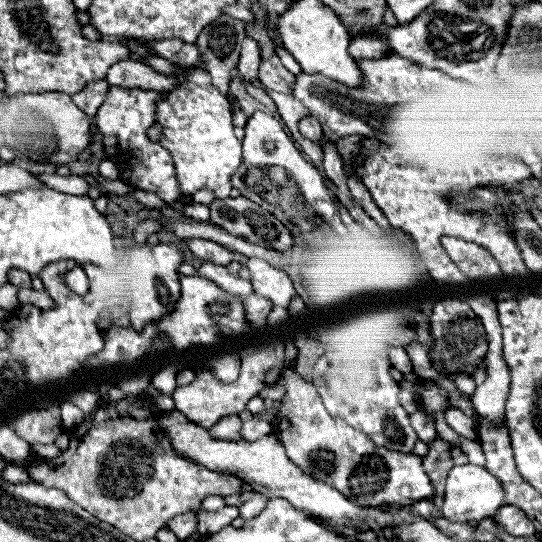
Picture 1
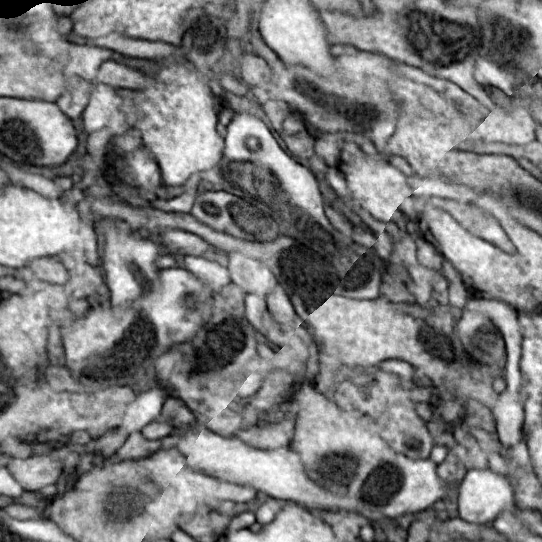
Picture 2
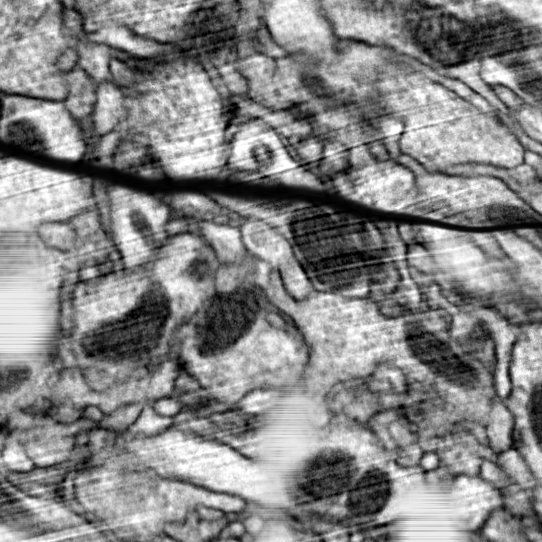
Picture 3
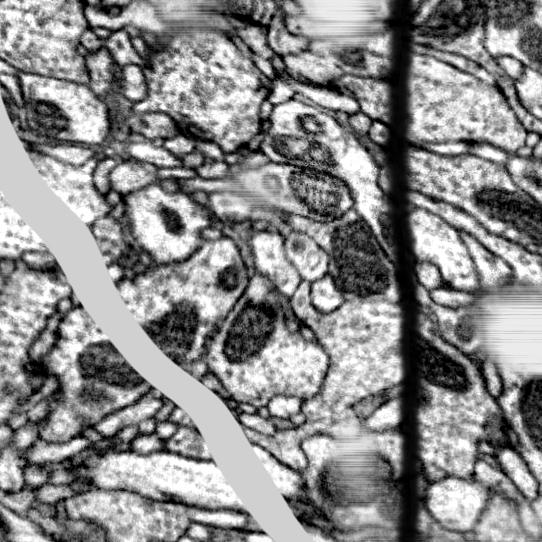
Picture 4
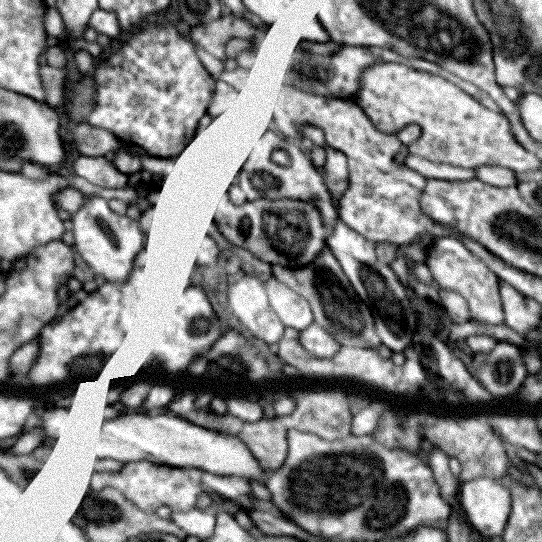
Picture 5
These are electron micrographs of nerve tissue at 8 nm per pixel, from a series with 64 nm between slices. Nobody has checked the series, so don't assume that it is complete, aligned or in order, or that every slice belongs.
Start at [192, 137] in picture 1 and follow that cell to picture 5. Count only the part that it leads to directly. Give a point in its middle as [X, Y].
[151, 91]

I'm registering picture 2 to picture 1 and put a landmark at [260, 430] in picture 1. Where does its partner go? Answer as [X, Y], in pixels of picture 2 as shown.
[279, 439]

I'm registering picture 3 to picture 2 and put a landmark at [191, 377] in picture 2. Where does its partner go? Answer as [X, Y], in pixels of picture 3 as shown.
[204, 350]

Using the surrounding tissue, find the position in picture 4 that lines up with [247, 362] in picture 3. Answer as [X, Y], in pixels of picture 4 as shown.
[271, 370]

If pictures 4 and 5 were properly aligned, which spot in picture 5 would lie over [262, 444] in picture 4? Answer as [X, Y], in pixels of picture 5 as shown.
[240, 430]

